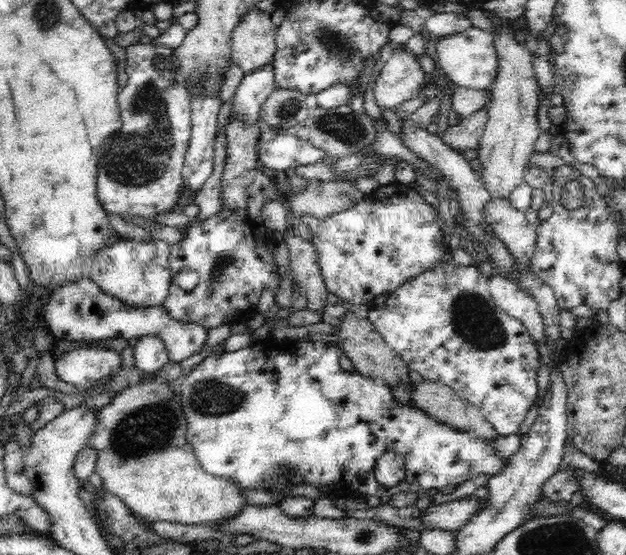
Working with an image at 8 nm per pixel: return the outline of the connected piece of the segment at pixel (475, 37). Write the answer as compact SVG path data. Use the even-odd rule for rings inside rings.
M471 26L457 34L439 38L436 43L436 52L438 70L449 83L458 88L470 88L471 90L491 89L491 84L497 76L498 58L493 36L489 31Z

